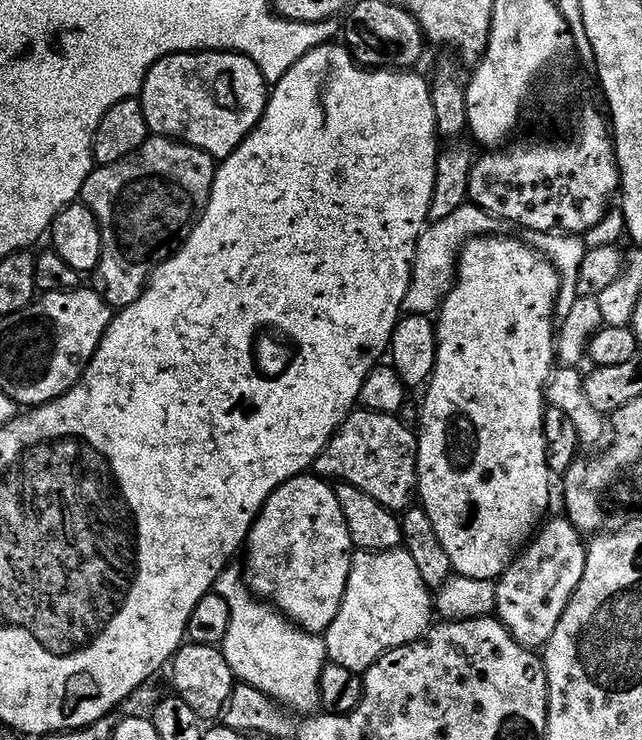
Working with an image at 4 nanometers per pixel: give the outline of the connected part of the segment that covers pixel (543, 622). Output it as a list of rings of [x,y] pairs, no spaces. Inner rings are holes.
[[[567,518],[550,520],[535,533],[531,543],[513,559],[494,584],[495,619],[521,648],[529,650],[543,649],[550,642],[586,570],[588,545],[584,543],[582,533]]]

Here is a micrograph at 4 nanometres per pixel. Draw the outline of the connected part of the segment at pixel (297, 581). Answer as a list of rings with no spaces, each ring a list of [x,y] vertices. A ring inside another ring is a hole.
[[[315,474],[296,476],[284,483],[264,505],[259,520],[252,527],[250,536],[254,542],[288,542],[296,558],[291,560],[264,560],[260,552],[252,556],[252,576],[256,576],[256,588],[260,592],[280,592],[280,604],[304,620],[310,628],[321,628],[327,633],[328,627],[340,609],[341,584],[347,580],[352,569],[354,537],[345,505],[340,505],[331,483]],[[316,564],[328,572],[324,577]]]

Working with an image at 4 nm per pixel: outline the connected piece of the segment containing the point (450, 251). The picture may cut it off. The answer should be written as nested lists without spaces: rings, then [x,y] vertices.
[[[466,202],[457,207],[448,217],[435,221],[421,233],[416,244],[415,260],[412,263],[410,290],[403,300],[403,313],[428,316],[439,309],[447,290],[455,280],[457,260],[462,247],[468,240],[481,233],[478,231],[481,230],[482,223],[485,228],[482,231],[485,233],[490,234],[495,231],[493,220],[486,219],[484,211]]]

